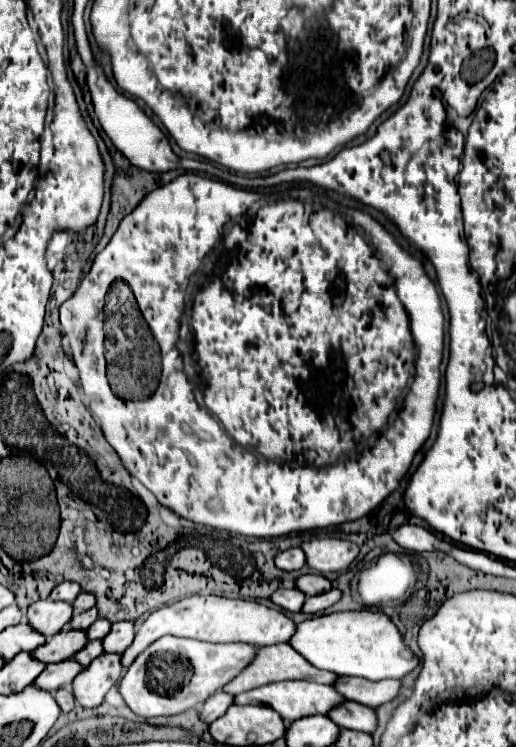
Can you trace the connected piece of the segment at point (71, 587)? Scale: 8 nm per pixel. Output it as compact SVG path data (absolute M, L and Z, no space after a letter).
M62 582L62 584L58 584L54 590L52 590L52 594L50 594L50 598L52 600L64 600L64 602L74 602L76 600L76 596L80 594L80 584L76 584L76 582Z

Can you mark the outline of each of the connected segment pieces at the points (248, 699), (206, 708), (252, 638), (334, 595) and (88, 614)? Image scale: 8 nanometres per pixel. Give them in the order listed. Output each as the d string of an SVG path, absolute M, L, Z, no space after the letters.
M292 680L292 682L278 682L278 684L266 684L264 688L256 688L250 692L242 692L236 696L236 704L258 704L258 706L270 706L274 708L288 724L292 724L298 718L304 716L314 716L322 714L326 716L330 710L336 706L344 704L346 698L334 688L334 686L324 686L316 682L306 682L306 680Z
M216 692L214 696L210 696L210 700L200 708L200 716L210 724L216 718L220 718L222 714L226 714L226 710L234 704L234 696L226 694L226 692Z
M190 596L152 612L136 632L134 644L122 654L122 664L124 668L128 668L138 654L142 654L152 642L156 642L164 634L216 642L216 644L248 642L248 644L268 646L268 644L288 642L294 636L294 632L296 632L296 622L276 608L268 608L264 604L244 602L244 600L232 602L232 598L224 598L224 596Z
M332 588L330 592L324 592L324 594L318 594L318 596L312 596L312 598L306 598L306 604L304 604L302 612L306 612L306 614L322 612L322 610L330 608L332 604L336 604L340 598L342 598L342 592L340 592L338 588Z
M90 608L86 612L80 612L80 614L74 614L74 618L70 620L70 626L72 628L90 628L94 622L98 620L98 608Z

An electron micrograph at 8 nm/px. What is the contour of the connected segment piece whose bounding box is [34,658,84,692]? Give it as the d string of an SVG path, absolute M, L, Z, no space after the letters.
M72 658L58 664L48 664L34 684L38 684L40 688L48 688L48 692L56 692L64 684L70 684L82 670L84 670L82 664L78 664Z

